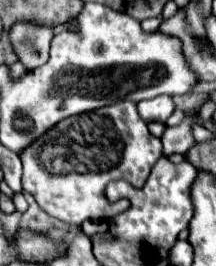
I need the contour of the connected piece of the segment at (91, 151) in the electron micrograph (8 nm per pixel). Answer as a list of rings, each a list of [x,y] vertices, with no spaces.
[[[120,101],[90,113],[56,123],[20,153],[24,173],[22,187],[34,195],[40,207],[66,223],[80,225],[86,219],[110,219],[130,207],[128,199],[110,203],[104,189],[110,181],[124,179],[132,187],[144,187],[152,165],[160,159],[162,143],[154,137],[136,111],[136,103]]]

